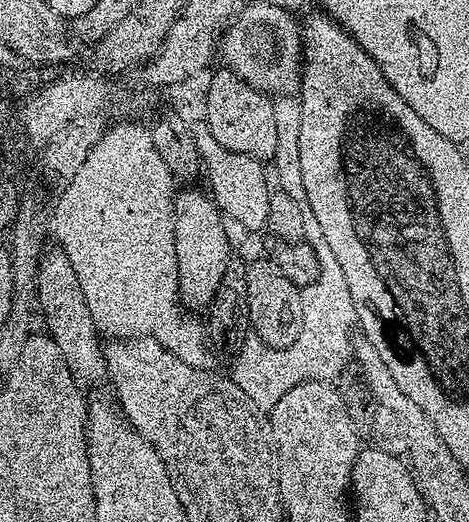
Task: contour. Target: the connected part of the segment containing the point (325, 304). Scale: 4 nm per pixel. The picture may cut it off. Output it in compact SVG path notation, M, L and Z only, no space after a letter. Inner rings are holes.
M294 108L294 110L276 109L276 152L272 159L272 165L278 169L277 189L292 196L292 200L296 200L300 204L300 213L304 219L304 232L306 233L304 240L316 252L316 260L320 260L322 267L312 284L301 287L303 320L300 336L296 336L296 340L283 350L266 346L256 337L247 337L247 342L245 339L241 343L242 355L235 360L234 373L232 373L233 382L242 389L244 396L248 396L253 403L257 403L261 410L267 412L276 404L276 400L280 400L280 396L284 396L284 392L288 392L288 388L292 388L296 384L301 382L333 383L351 361L352 333L350 334L350 329L355 329L356 326L352 292L348 292L348 280L344 280L344 268L340 268L332 248L328 248L328 244L324 240L324 232L320 232L320 223L316 221L316 216L312 216L312 208L304 196L304 180L300 177L300 152L298 151L301 115L301 109L298 108Z

